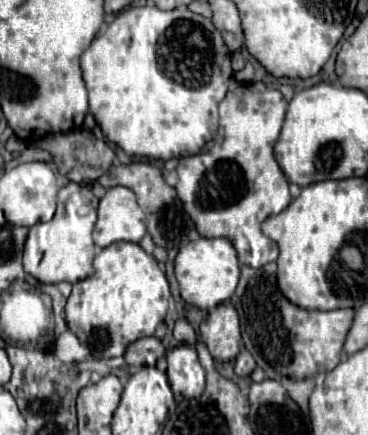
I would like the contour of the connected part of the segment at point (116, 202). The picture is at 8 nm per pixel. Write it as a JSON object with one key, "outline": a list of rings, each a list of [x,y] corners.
{"outline":[[[112,186],[98,206],[98,222],[94,228],[94,244],[104,248],[112,242],[140,242],[146,234],[144,212],[136,196],[126,186]]]}

